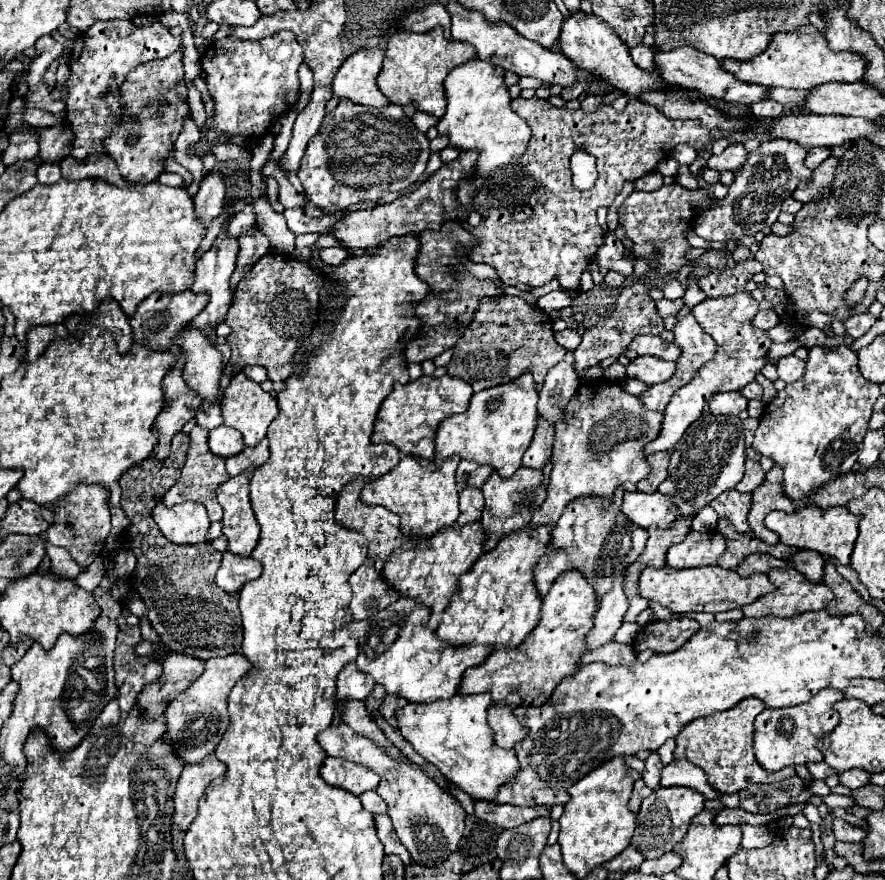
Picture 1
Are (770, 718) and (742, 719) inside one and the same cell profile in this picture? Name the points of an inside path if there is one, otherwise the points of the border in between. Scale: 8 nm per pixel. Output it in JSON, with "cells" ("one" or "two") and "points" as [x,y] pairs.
{"cells":"two","points":[[765,706],[765,709],[754,721],[754,755],[758,763],[766,771],[776,772],[789,767]]}

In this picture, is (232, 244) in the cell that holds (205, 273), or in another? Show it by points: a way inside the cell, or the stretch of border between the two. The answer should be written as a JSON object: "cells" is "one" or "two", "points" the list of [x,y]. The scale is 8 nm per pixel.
{"cells":"one","points":[[214,280]]}

